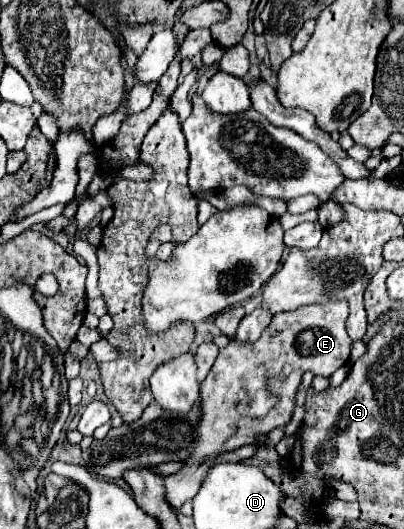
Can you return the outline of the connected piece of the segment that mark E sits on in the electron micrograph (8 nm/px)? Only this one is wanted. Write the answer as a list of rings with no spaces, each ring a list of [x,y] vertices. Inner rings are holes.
[[[328,301],[324,305],[306,305],[292,313],[278,313],[272,317],[270,325],[264,329],[262,337],[256,343],[236,343],[230,341],[224,349],[220,349],[214,367],[210,369],[208,377],[200,385],[202,397],[202,421],[198,425],[198,443],[194,447],[192,457],[180,473],[164,477],[166,501],[170,507],[180,509],[186,501],[190,501],[208,473],[212,461],[200,459],[214,459],[220,453],[238,449],[242,445],[252,443],[252,437],[262,433],[270,433],[274,427],[288,425],[292,407],[294,407],[294,393],[302,381],[304,371],[312,371],[314,375],[332,375],[338,367],[342,367],[350,357],[352,339],[346,333],[346,317],[348,317],[348,303],[346,301]],[[254,367],[266,369],[268,391],[276,393],[276,405],[264,417],[248,417],[248,393],[242,387],[242,375]]]

